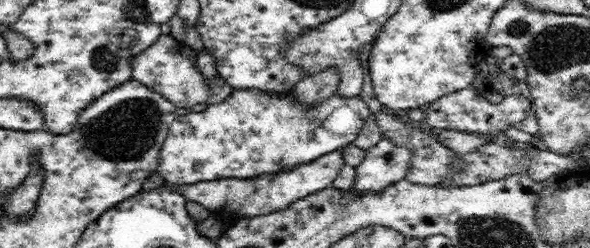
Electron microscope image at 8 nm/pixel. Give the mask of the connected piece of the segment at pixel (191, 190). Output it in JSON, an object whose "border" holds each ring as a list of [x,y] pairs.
{"border":[[[343,150],[326,153],[309,163],[299,164],[292,170],[283,172],[270,172],[258,177],[248,179],[221,178],[215,181],[199,181],[194,184],[179,184],[176,188],[188,201],[196,201],[208,211],[235,212],[237,216],[252,218],[285,210],[288,205],[295,203],[311,193],[321,191],[331,185],[343,165]]]}

